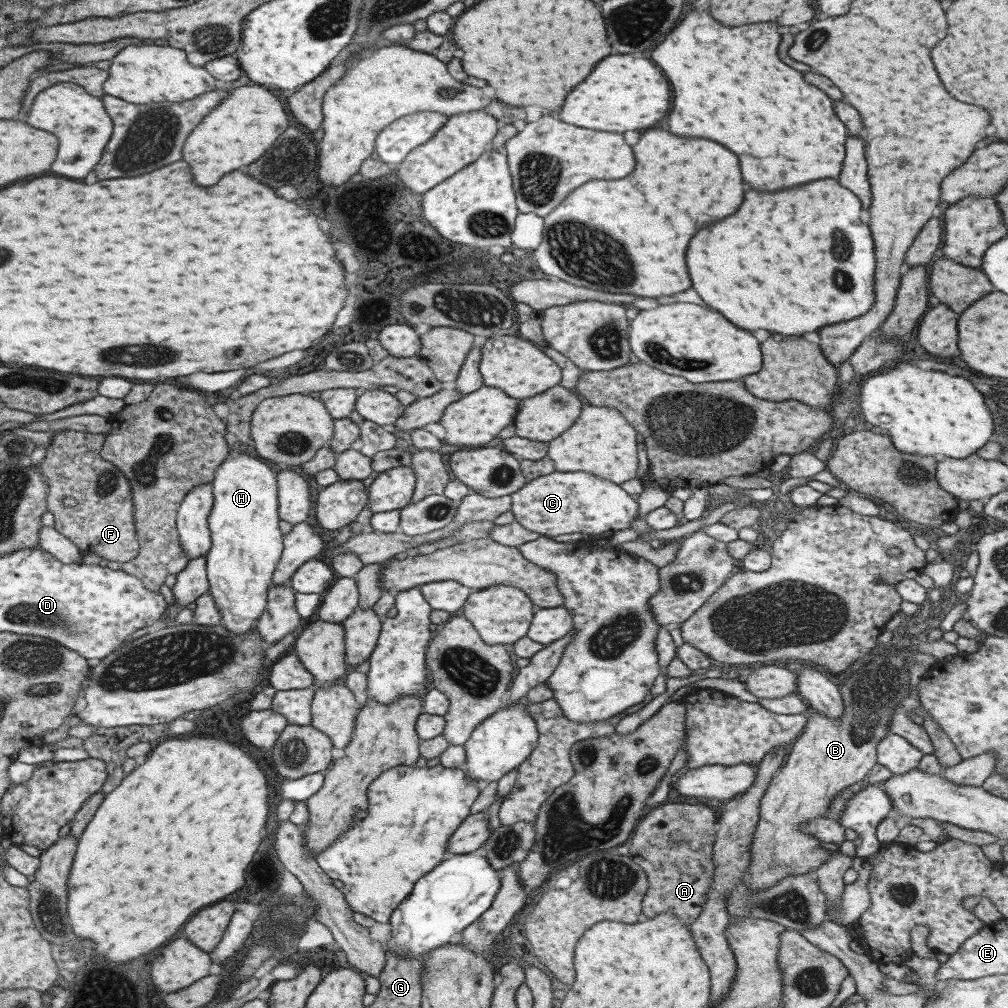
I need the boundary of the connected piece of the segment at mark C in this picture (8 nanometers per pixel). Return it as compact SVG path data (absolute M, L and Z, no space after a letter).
M557 472L538 476L526 481L511 496L511 514L513 520L518 522L525 530L537 532L543 536L559 536L559 534L571 534L579 532L583 535L591 535L596 538L609 538L617 530L629 530L629 524L637 518L637 501L632 495L623 491L617 484L609 480L601 480L589 472Z

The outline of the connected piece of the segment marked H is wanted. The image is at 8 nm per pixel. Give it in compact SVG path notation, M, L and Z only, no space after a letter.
M240 452L227 458L215 468L213 480L210 481L213 504L208 516L208 529L211 546L206 554L204 569L215 608L220 618L220 626L233 635L249 635L256 629L256 621L264 612L270 578L283 548L283 535L278 528L277 481L275 473L268 465L254 457Z

